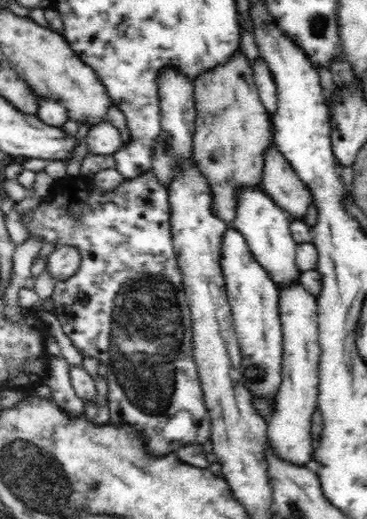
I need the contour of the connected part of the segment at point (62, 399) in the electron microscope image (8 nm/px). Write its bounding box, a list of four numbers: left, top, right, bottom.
[44,355,84,418]

